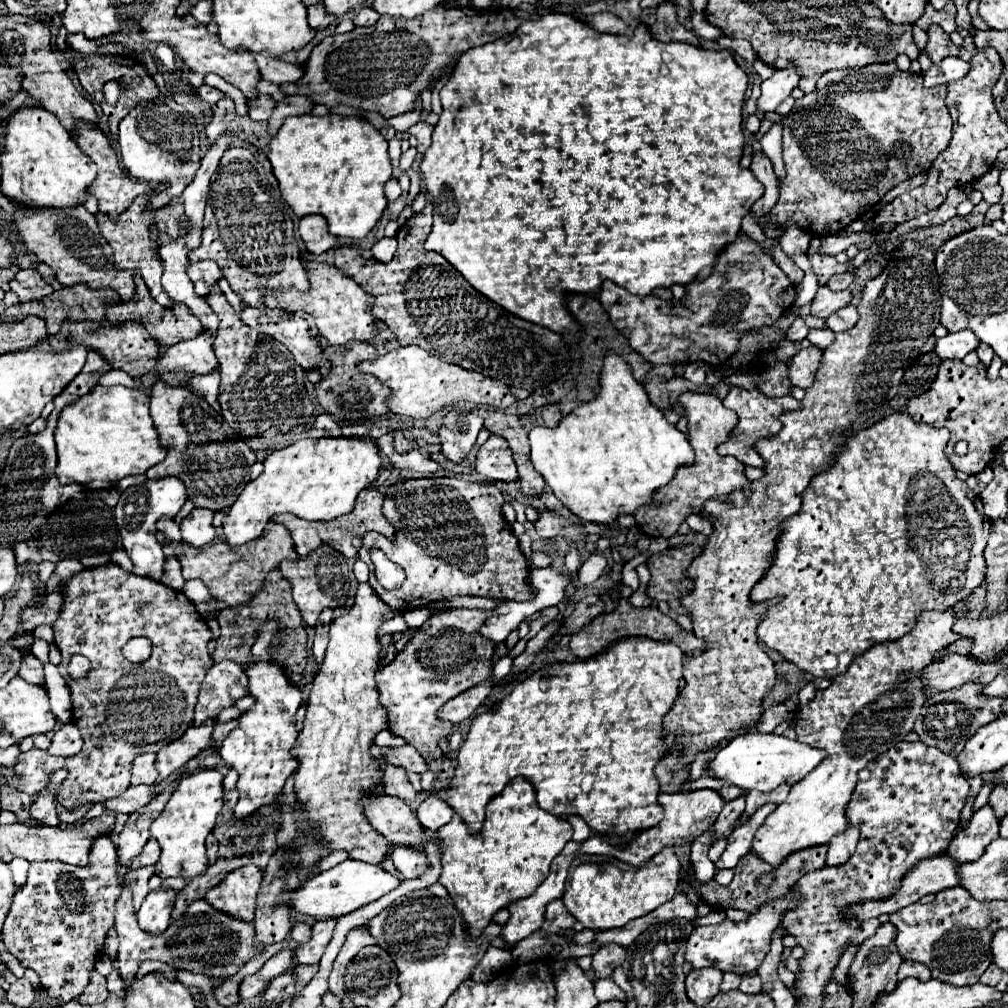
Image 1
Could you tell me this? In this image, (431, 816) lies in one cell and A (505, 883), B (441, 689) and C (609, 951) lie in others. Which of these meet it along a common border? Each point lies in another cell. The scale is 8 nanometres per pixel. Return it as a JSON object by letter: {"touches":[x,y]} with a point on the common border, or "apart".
{"A":{"touches":[445,823]},"B":"apart","C":"apart"}

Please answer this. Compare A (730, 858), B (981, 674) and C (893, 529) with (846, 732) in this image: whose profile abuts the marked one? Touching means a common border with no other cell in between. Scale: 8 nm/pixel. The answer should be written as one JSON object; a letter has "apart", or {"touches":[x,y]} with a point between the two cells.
{"A":{"touches":[759,827]},"B":{"touches":[923,686]},"C":{"touches":[854,658]}}

